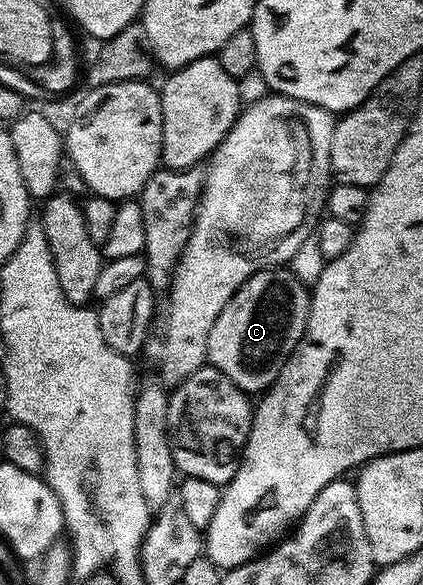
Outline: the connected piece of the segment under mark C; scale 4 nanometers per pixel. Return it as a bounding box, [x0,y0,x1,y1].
[207,267,311,395]

